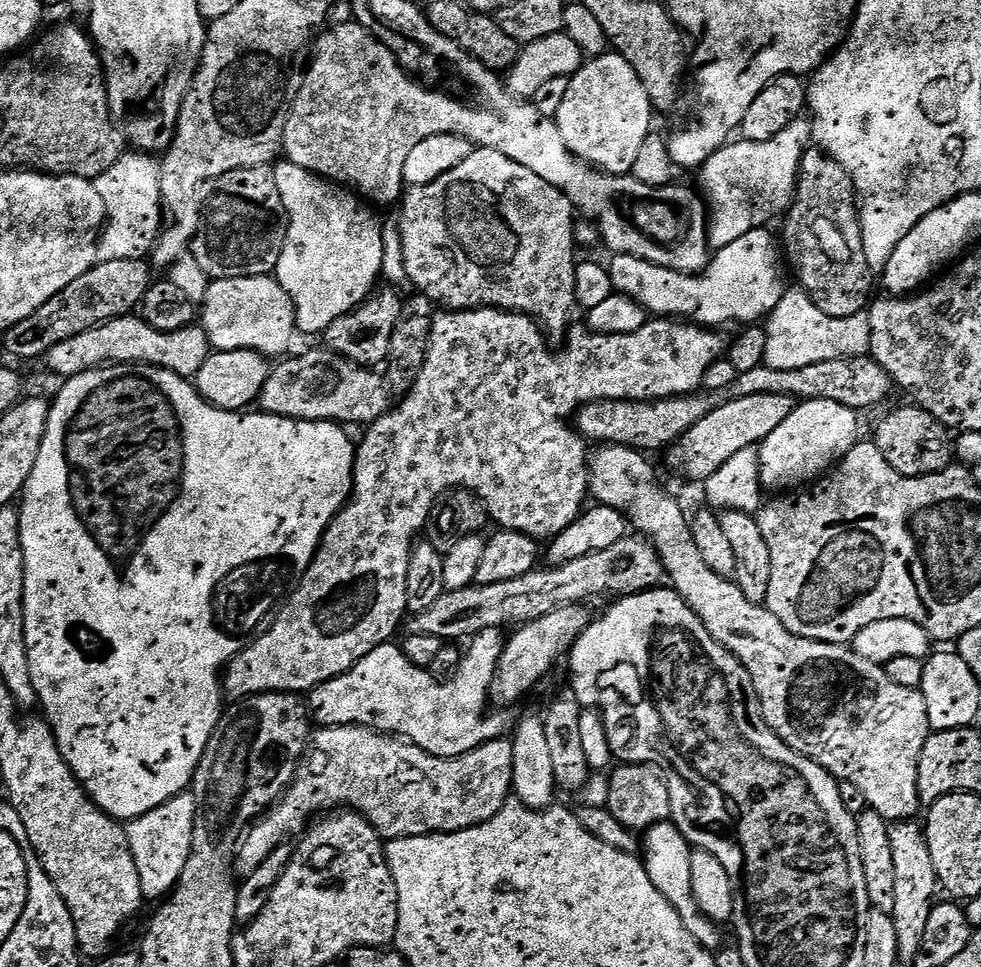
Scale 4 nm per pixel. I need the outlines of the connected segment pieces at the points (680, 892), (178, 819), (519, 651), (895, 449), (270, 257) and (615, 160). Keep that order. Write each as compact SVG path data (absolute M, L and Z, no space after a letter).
M671 822L656 824L655 827L648 829L642 836L642 863L646 874L654 882L654 886L658 886L658 890L666 898L666 902L670 902L670 906L674 906L674 910L678 910L686 930L690 930L693 938L703 948L716 950L722 944L719 932L721 929L700 912L698 902L695 901L694 886L691 880L691 856L693 851L694 849L688 843L688 839Z
M191 791L183 792L158 810L140 816L127 825L128 845L136 859L145 897L156 900L173 891L180 883L180 875L192 857L192 840L196 837L198 800Z
M583 603L567 604L558 610L550 610L542 618L532 620L528 624L521 624L507 639L504 652L500 655L500 661L496 667L496 673L492 679L491 695L496 696L504 704L512 704L515 700L526 695L544 675L552 668L552 663L560 655L567 653L578 637L584 633L584 629L590 623L590 615Z
M911 407L896 408L877 422L874 437L876 448L899 476L926 476L930 472L940 472L953 463L953 441L944 425L935 420L926 409Z
M267 164L254 166L253 168L243 168L242 170L230 170L230 174L222 174L218 178L208 180L202 186L202 211L198 216L196 226L196 236L192 240L190 254L198 260L198 265L212 280L229 280L230 278L246 278L247 276L272 276L278 266L278 258L282 258L284 249L284 235L288 233L288 221L284 215L284 203L278 194L278 182L276 173Z
M615 50L596 54L580 65L568 80L568 89L554 117L556 129L561 132L562 142L577 160L603 173L626 176L631 173L643 140L652 132L652 101L646 94L646 86L634 74L634 66Z

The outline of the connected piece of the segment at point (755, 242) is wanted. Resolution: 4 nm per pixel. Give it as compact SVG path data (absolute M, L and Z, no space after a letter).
M767 227L755 228L750 230L750 234L742 234L742 238L730 242L730 246L715 249L714 255L699 274L666 269L638 257L613 255L612 264L610 263L612 287L619 295L629 296L631 300L638 301L649 314L656 318L683 318L685 321L707 326L713 330L719 329L721 327L719 324L732 324L735 320L740 326L763 321L768 313L774 310L774 306L786 291L784 280L780 277L782 248L777 237L775 240L768 231Z

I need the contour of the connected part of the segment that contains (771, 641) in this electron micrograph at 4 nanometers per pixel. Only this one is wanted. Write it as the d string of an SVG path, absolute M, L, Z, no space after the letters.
M605 443L603 446L591 453L588 461L588 490L591 499L597 505L604 505L622 510L627 519L627 523L639 535L651 540L652 545L656 548L656 553L660 555L660 561L664 563L664 571L667 579L670 581L671 587L676 593L681 596L687 604L694 610L694 614L698 614L698 618L702 618L702 622L706 626L706 630L710 630L710 634L722 646L726 646L726 650L730 650L730 654L734 654L734 658L738 658L738 662L742 662L742 666L746 666L746 670L752 675L754 682L754 690L760 699L760 709L766 718L766 722L770 726L770 730L774 730L774 734L778 734L778 738L782 738L786 742L786 746L790 746L798 754L802 754L806 758L810 758L815 764L820 764L831 776L836 777L837 781L845 780L846 782L854 782L859 790L863 792L866 798L867 807L873 812L882 814L882 818L889 822L898 820L910 820L917 814L916 811L922 808L920 803L920 795L918 794L918 766L922 758L922 750L926 746L930 729L928 727L928 707L924 701L924 695L919 688L907 688L906 686L898 686L898 682L890 682L890 678L884 673L881 665L870 662L866 658L862 658L851 647L842 644L823 644L817 640L807 640L801 636L790 634L790 630L786 630L786 626L782 626L782 622L778 622L778 618L774 618L774 614L764 604L755 604L750 602L750 598L746 598L746 594L742 594L742 590L736 585L735 579L727 576L719 576L714 574L714 570L710 570L710 566L706 566L706 562L702 562L702 554L698 554L698 546L694 546L694 538L692 537L692 529L690 527L689 517L684 516L684 508L656 481L656 472L648 465L649 458L643 451L637 451L631 447L624 447L621 444Z

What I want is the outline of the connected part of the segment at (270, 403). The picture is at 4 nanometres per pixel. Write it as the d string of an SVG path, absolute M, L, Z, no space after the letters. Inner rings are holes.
M323 346L301 356L289 355L269 371L258 401L259 411L291 420L331 420L341 426L373 424L390 411L394 396L387 379L371 367L356 364ZM289 359L289 360L288 360ZM393 399L393 400L392 400Z

